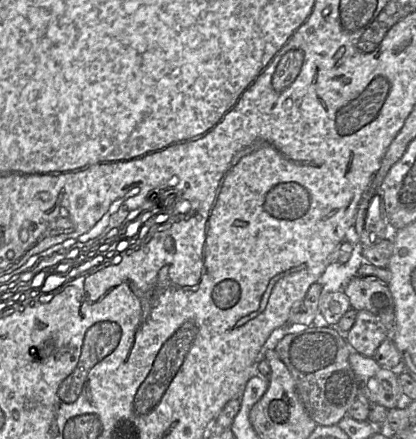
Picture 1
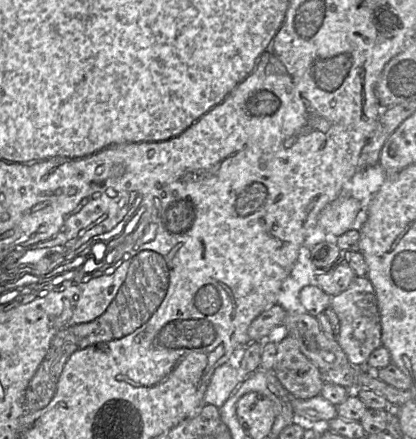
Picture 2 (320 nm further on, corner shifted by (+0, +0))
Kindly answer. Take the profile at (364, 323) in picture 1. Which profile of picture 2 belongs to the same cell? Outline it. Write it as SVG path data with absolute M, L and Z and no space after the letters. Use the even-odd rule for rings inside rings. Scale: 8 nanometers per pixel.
M356 276L348 289L331 297L330 307L339 318L340 332L337 341L349 363L356 368L365 367L371 353L383 345L381 316L373 284L367 276Z

